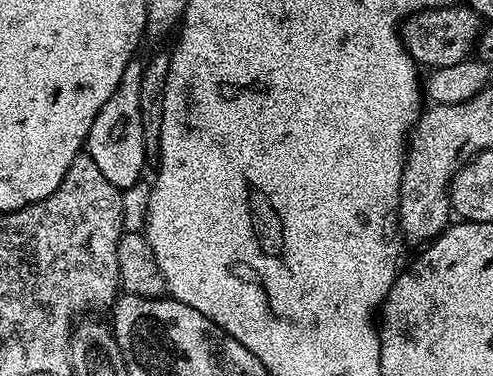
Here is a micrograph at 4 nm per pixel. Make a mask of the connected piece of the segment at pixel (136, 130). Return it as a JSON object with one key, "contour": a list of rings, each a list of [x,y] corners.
{"contour":[[[133,61],[125,65],[125,73],[109,101],[101,105],[97,117],[93,117],[93,125],[89,125],[89,133],[85,144],[85,153],[101,169],[106,179],[115,187],[126,189],[139,179],[143,171],[143,162],[148,162],[145,153],[145,137],[141,125],[141,77],[143,63]]]}

